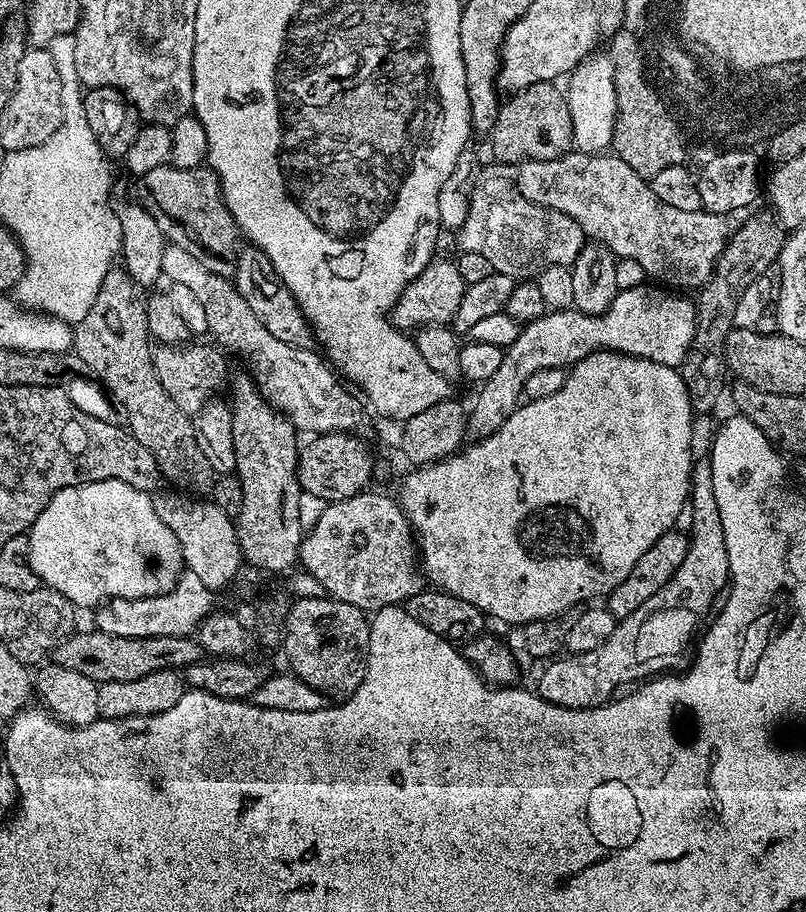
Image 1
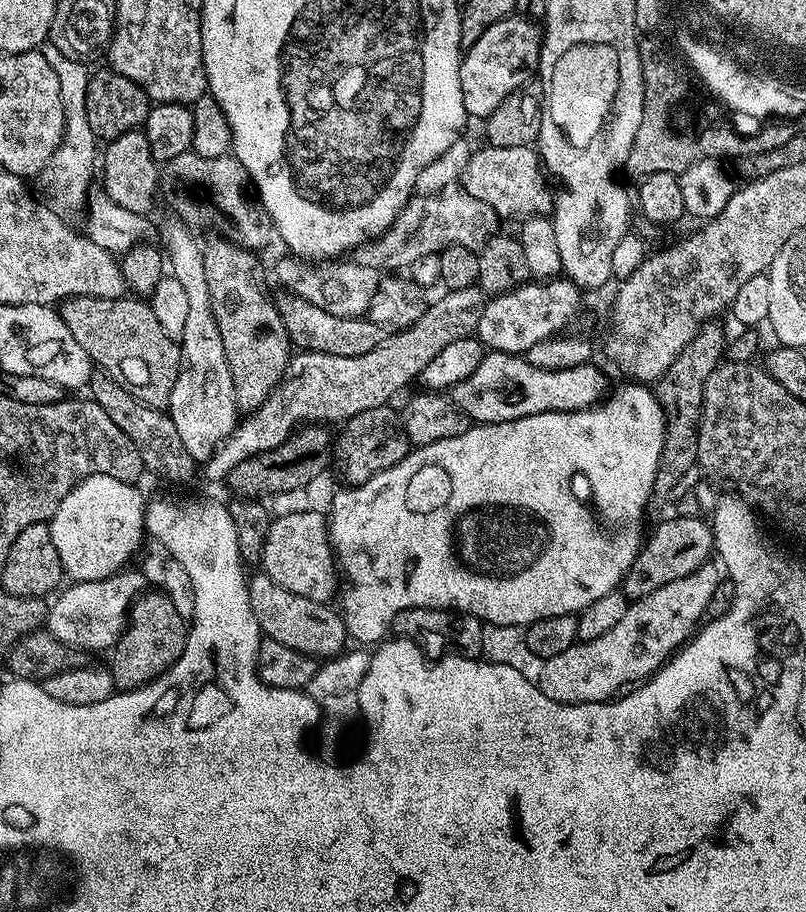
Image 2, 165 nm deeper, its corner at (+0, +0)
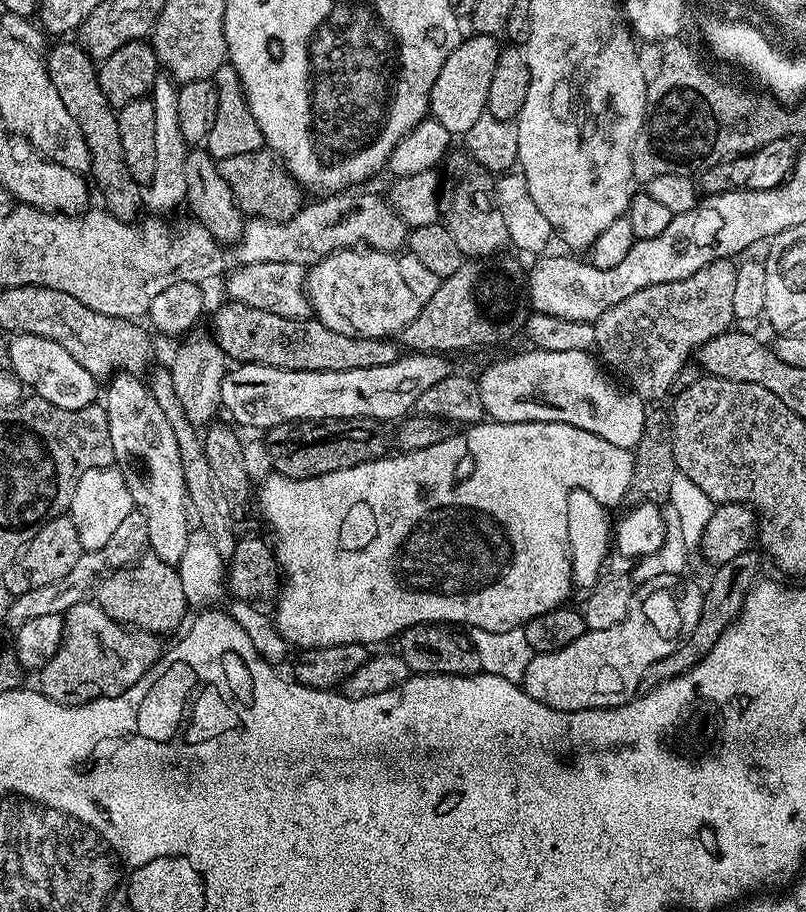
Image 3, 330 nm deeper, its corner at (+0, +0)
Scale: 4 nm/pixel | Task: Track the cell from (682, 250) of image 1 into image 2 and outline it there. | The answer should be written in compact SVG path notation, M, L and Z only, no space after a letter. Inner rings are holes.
M532 146L477 147L466 162L462 177L463 191L486 202L496 211L497 217L520 216L527 218L537 214L548 214L554 208L554 192L548 189L549 177L542 167L537 149Z

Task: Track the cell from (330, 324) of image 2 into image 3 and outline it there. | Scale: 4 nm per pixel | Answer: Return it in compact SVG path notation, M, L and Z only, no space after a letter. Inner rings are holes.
M497 254L465 259L454 274L441 279L438 290L434 290L431 298L421 303L414 322L399 332L399 343L409 353L449 354L460 352L463 348L504 344L519 328L521 331L530 315L526 272L520 269L518 261L504 258Z

